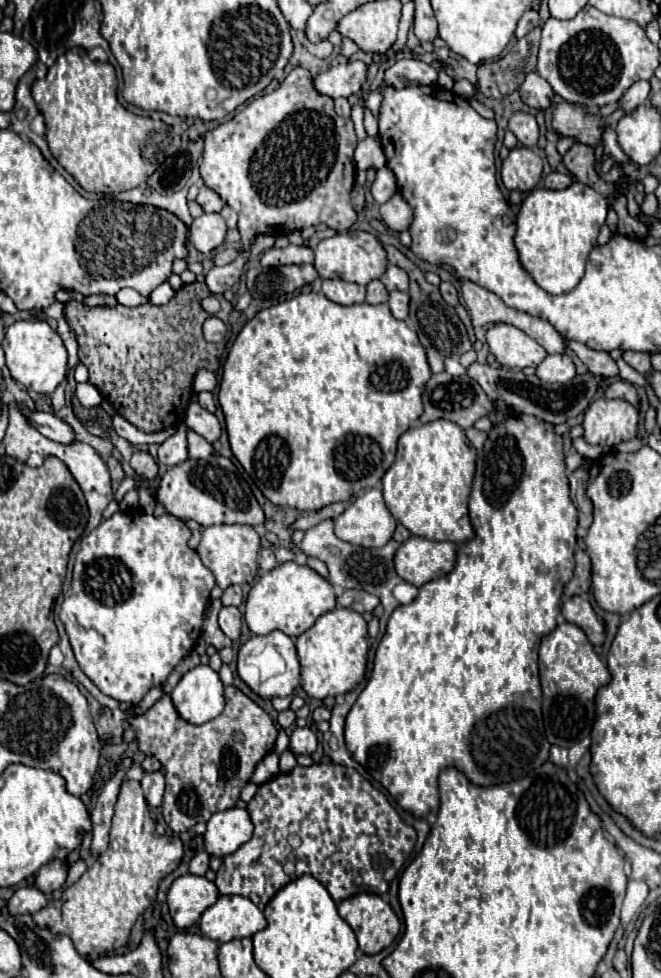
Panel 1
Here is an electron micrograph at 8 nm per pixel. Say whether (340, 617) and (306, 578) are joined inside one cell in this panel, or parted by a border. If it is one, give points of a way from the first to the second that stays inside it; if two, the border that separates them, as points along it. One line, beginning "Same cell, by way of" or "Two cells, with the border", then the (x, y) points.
Two cells, with the border (295, 639), (308, 630), (308, 628), (311, 628), (322, 614), (330, 612), (337, 605)

